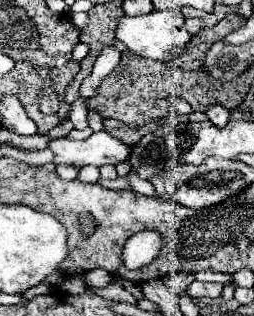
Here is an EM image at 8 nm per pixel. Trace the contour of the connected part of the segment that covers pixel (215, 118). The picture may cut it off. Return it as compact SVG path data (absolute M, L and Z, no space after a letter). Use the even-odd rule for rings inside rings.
M213 105L207 109L207 117L213 125L217 127L225 127L227 121L229 121L229 111L223 107L223 105Z

